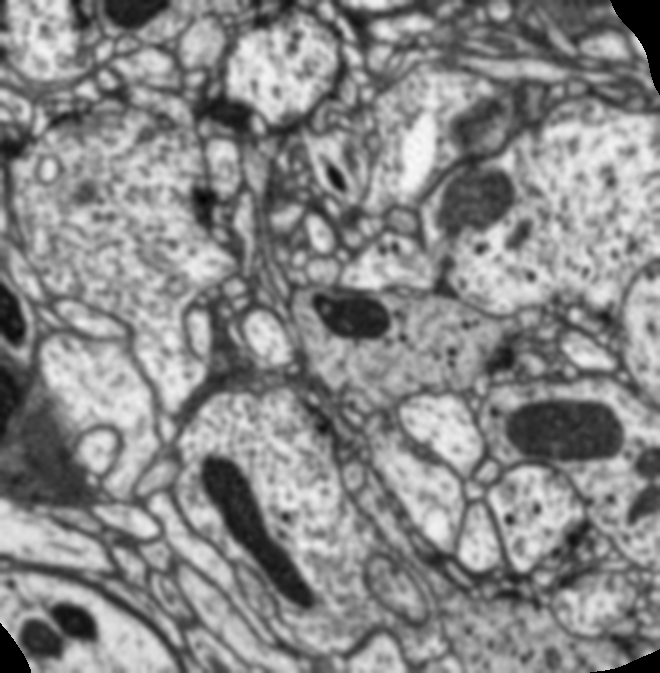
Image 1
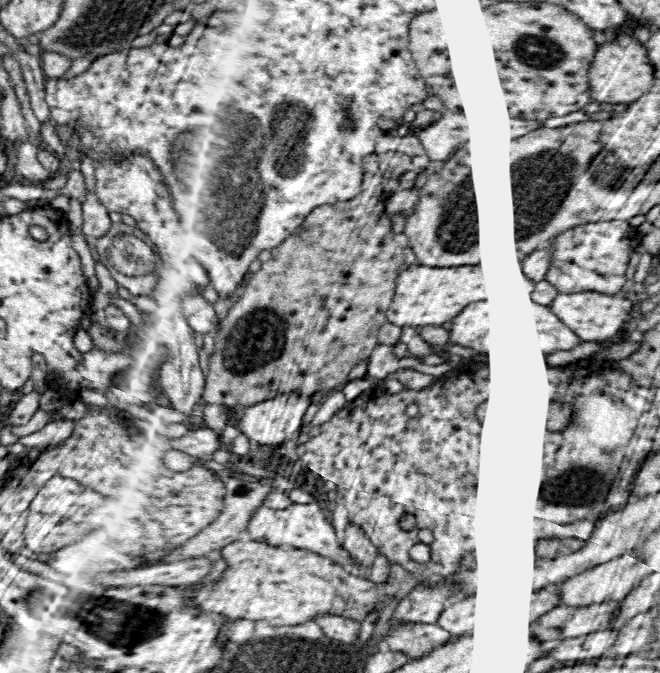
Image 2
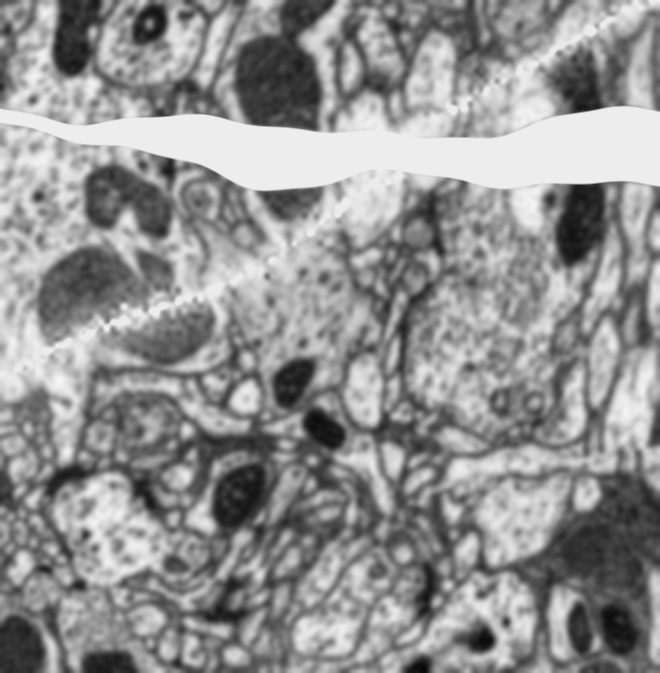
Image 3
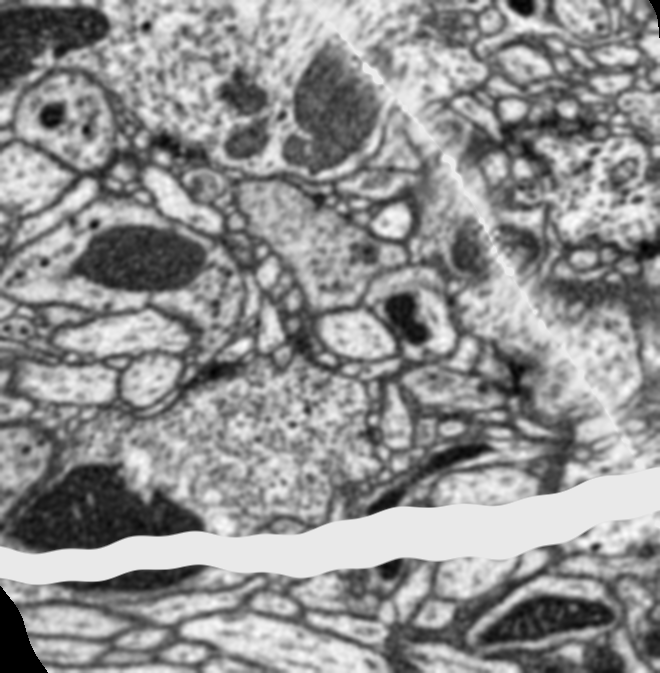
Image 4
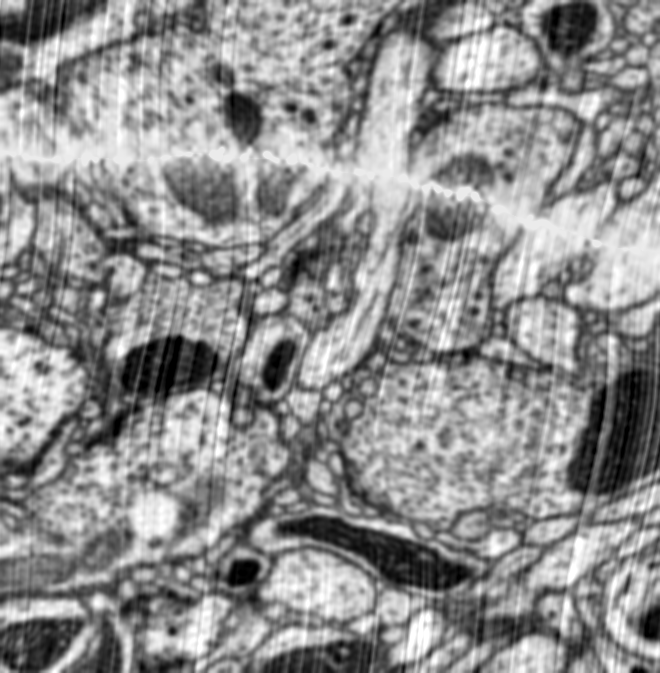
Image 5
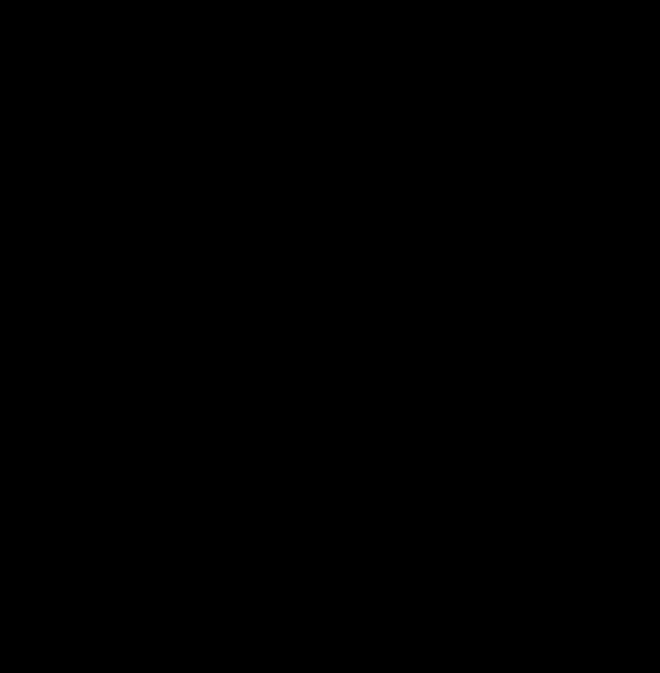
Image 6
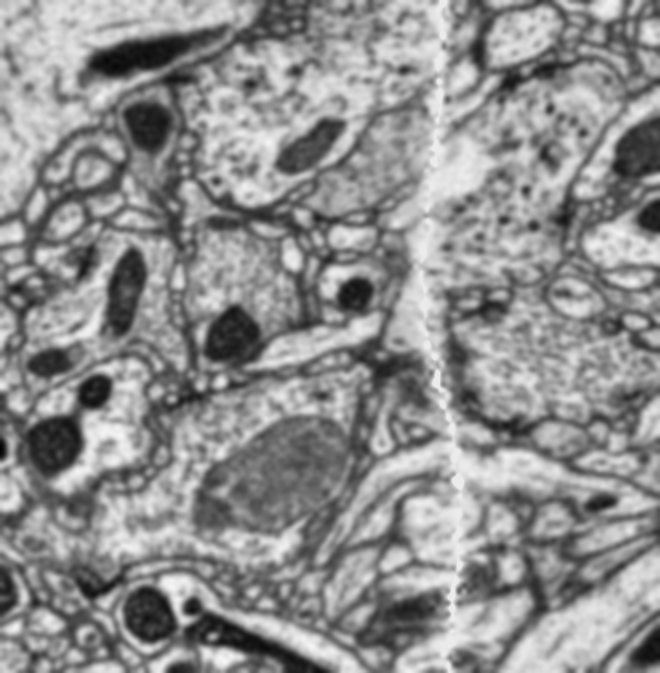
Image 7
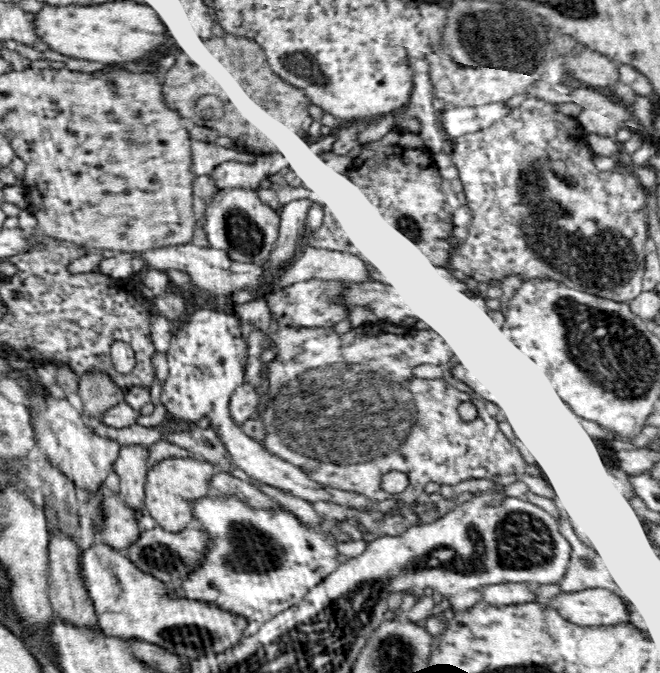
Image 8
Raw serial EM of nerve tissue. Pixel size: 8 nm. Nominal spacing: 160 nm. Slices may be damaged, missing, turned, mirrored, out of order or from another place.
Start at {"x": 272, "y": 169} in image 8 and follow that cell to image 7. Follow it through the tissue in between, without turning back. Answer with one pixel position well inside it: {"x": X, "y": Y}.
{"x": 341, "y": 239}

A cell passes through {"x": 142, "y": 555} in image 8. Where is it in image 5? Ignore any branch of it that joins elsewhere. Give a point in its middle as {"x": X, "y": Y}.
{"x": 298, "y": 668}

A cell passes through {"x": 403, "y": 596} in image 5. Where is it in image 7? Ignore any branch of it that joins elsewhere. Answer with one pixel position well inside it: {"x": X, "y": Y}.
{"x": 500, "y": 522}

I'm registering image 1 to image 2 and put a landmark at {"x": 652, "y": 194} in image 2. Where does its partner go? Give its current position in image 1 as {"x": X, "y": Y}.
{"x": 624, "y": 521}

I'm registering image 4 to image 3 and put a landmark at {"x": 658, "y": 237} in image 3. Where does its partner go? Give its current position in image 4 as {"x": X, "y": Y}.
{"x": 182, "y": 646}

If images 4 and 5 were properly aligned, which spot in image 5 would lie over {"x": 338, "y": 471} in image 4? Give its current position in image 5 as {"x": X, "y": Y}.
{"x": 395, "y": 504}

